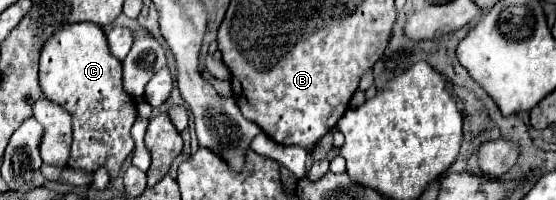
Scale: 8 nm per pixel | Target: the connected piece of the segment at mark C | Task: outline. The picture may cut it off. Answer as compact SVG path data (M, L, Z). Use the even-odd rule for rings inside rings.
M92 22L66 24L56 30L44 44L40 54L40 88L46 98L64 106L72 114L74 140L70 150L68 166L96 172L100 166L106 166L110 178L116 178L122 162L134 150L134 140L130 138L130 128L136 122L136 100L122 88L122 64L118 58L108 54L104 30Z

